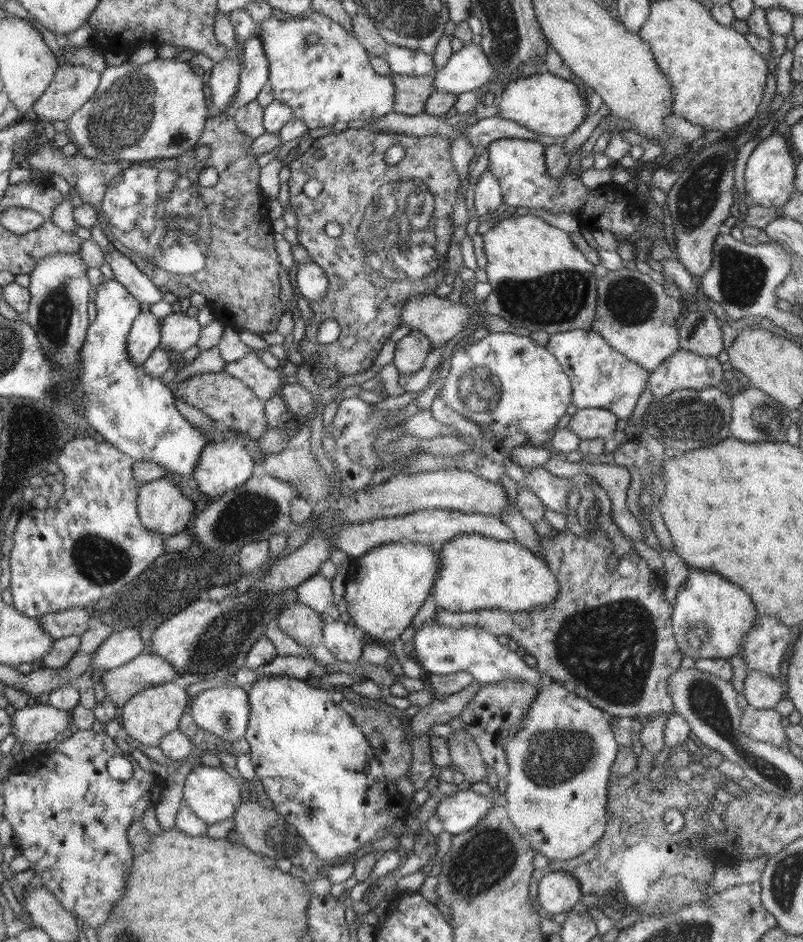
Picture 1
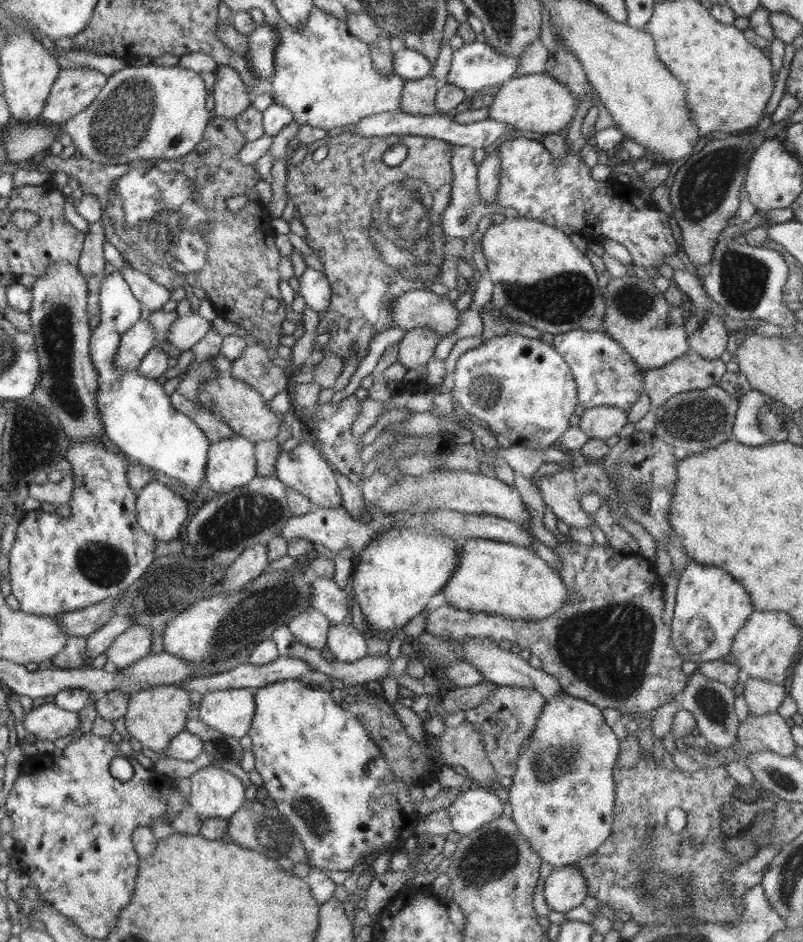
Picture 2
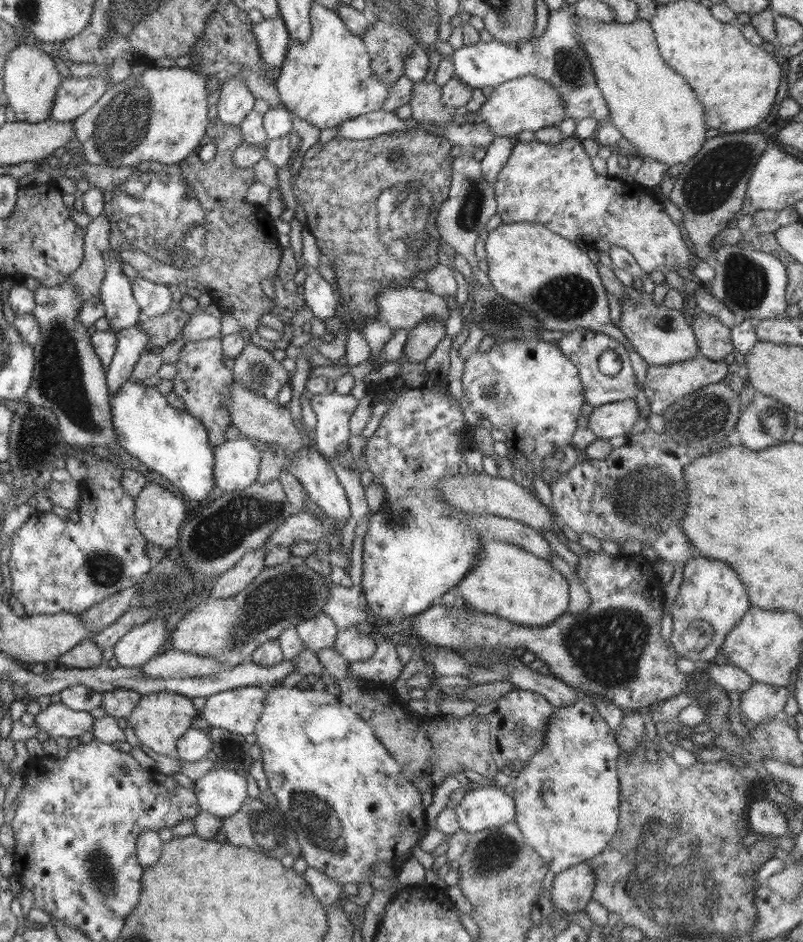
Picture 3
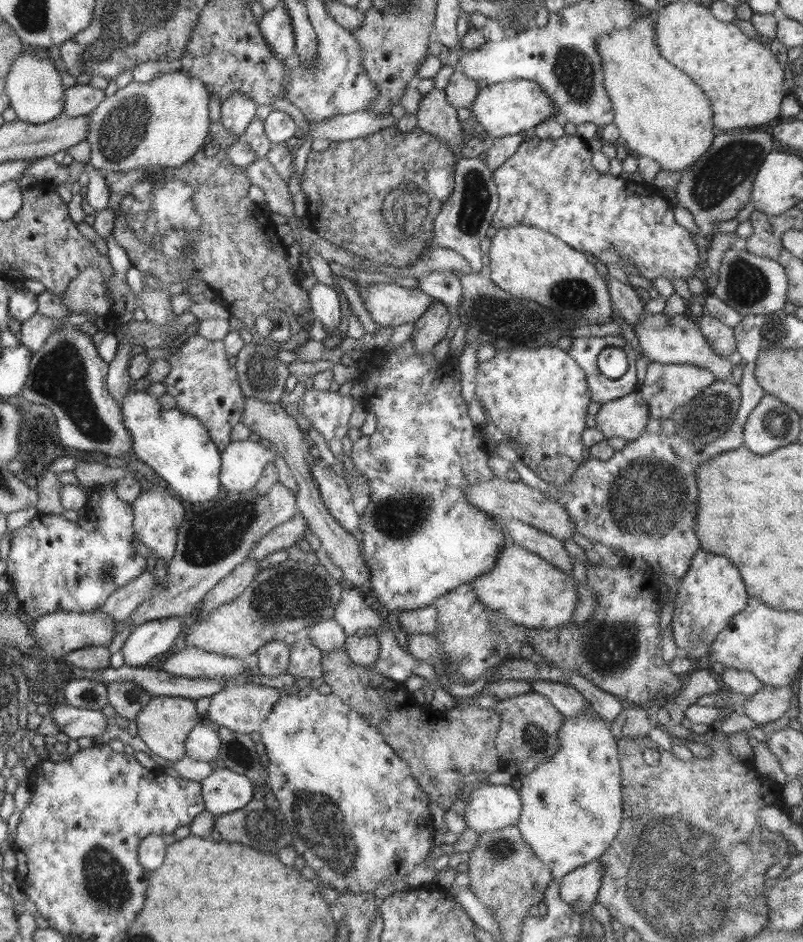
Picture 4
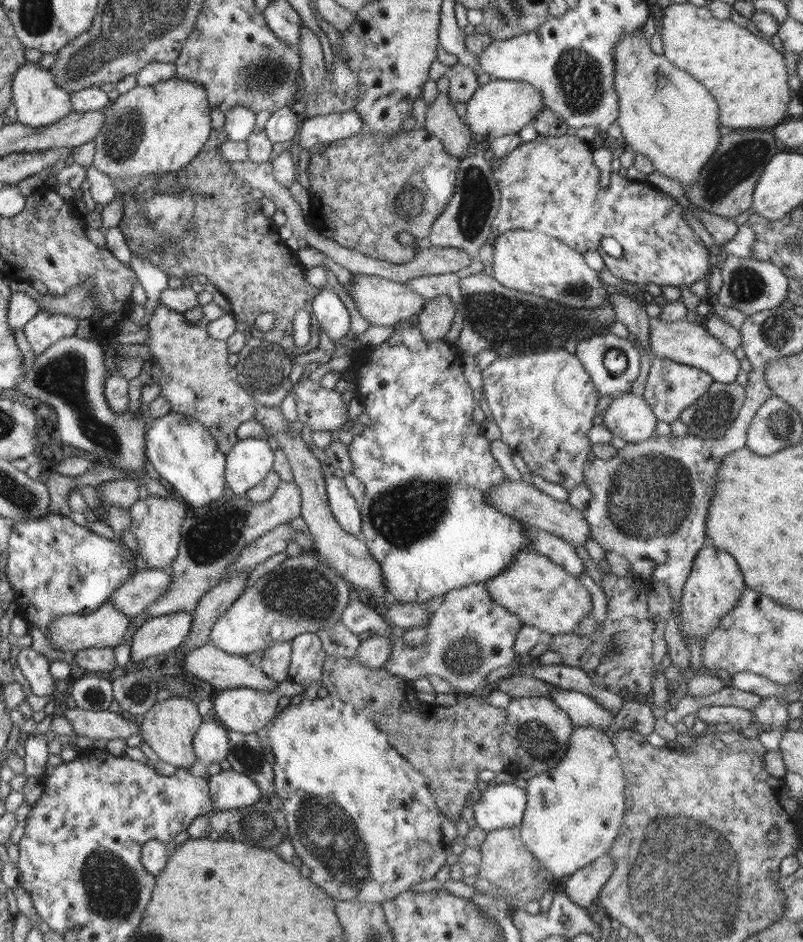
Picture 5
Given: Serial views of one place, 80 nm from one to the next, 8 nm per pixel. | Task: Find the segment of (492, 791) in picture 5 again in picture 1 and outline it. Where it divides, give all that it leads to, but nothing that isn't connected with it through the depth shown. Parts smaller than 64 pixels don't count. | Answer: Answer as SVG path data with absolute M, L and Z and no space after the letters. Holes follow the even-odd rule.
M472 789L457 791L453 795L444 795L431 808L442 822L446 832L453 835L466 832L482 820L494 804L487 793L476 794Z

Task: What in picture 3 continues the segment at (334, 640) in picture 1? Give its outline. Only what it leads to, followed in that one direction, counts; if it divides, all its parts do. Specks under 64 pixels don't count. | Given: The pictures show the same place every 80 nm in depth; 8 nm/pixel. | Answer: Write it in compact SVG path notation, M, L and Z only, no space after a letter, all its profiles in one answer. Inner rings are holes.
M361 628L339 630L333 649L337 650L350 663L368 660L377 649L378 638Z

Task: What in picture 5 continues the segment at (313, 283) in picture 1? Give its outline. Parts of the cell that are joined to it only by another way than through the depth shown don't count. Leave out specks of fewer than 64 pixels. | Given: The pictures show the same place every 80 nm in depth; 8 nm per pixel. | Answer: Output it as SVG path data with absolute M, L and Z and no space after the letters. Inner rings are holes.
M328 287L312 301L312 312L318 326L335 342L342 337L351 335L350 313L342 300Z

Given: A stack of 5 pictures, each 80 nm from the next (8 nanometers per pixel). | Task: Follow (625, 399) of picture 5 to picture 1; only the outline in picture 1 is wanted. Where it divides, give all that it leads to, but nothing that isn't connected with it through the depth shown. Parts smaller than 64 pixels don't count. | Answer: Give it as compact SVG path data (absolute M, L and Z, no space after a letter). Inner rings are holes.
M583 408L571 416L566 428L574 432L581 440L607 439L616 430L616 422L619 419L604 408Z

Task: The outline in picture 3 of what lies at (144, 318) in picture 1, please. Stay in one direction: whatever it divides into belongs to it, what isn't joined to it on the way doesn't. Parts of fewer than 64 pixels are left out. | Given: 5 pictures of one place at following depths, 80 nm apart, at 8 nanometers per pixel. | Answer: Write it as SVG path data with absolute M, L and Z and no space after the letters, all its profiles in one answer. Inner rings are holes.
M128 327L117 330L117 349L107 368L107 387L111 393L117 393L121 384L130 378L140 355L151 348L149 336L140 327Z

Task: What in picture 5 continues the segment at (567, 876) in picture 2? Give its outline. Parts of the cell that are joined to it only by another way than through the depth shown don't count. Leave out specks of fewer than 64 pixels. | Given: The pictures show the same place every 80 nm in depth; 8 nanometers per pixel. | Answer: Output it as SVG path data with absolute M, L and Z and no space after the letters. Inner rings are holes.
M606 853L565 878L564 892L576 905L582 908L593 908L592 902L599 897L601 888L611 876L614 867L615 860L611 854Z

